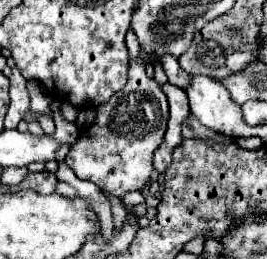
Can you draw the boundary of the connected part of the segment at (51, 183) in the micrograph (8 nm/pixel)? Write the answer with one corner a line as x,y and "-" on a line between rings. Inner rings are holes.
43,170
43,172
29,172
25,178
23,178
23,182
21,184
17,184
17,190
25,190
25,188
31,188
31,190
35,190
35,192
39,192
39,194
51,194
53,190
55,190
55,184
57,184
57,178
55,178
55,174
51,174
51,172
47,172
47,170

